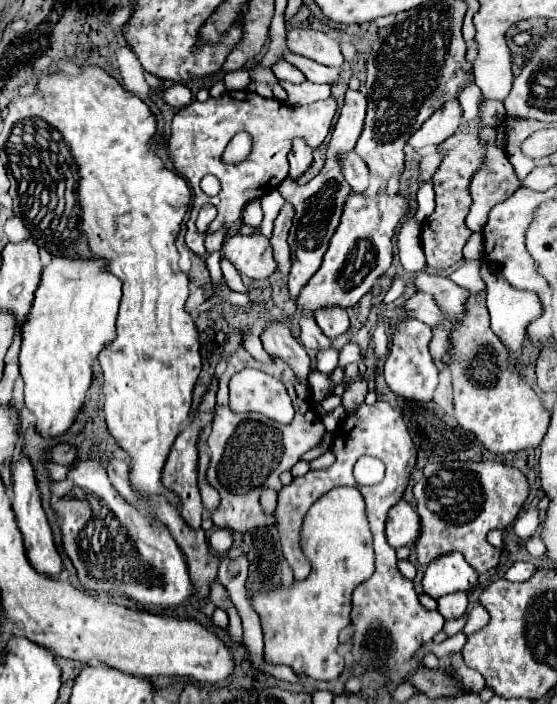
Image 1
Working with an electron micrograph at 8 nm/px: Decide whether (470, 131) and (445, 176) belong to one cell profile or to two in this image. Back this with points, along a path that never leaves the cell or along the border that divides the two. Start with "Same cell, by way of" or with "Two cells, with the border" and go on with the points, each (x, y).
Same cell, by way of (455, 154)

